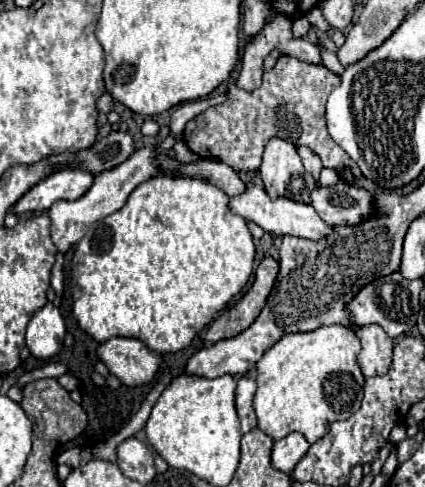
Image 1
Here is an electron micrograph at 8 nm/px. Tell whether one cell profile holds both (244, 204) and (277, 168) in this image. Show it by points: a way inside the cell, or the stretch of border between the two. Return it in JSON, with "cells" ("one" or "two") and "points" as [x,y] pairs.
{"cells":"two","points":[[261,185],[266,189],[268,196],[273,201],[284,197],[304,204],[311,203]]}

